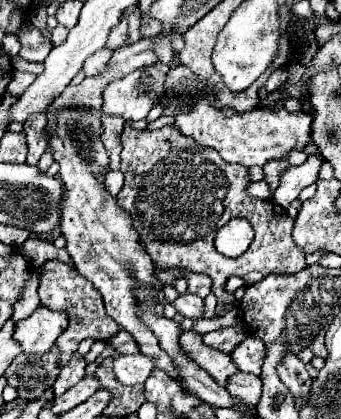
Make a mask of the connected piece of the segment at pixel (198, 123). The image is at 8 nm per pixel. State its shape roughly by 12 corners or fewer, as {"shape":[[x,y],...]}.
{"shape":[[185,66],[159,104],[229,164],[265,166],[311,142],[311,114],[225,118]]}

